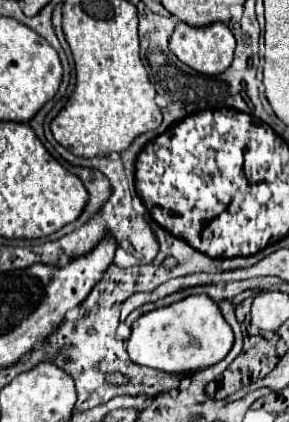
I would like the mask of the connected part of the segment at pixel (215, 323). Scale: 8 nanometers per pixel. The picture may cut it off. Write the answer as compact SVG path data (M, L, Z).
M205 294L187 296L165 308L155 308L131 326L127 354L139 366L149 366L167 374L187 376L221 362L233 346L233 330L221 316L219 306Z

